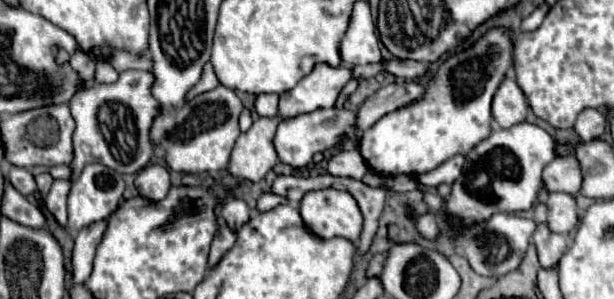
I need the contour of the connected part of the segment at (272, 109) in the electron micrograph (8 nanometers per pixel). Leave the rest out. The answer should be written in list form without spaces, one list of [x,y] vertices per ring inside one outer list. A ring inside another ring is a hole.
[[[262,93],[254,101],[254,109],[260,117],[276,117],[276,101],[278,101],[278,95]]]

